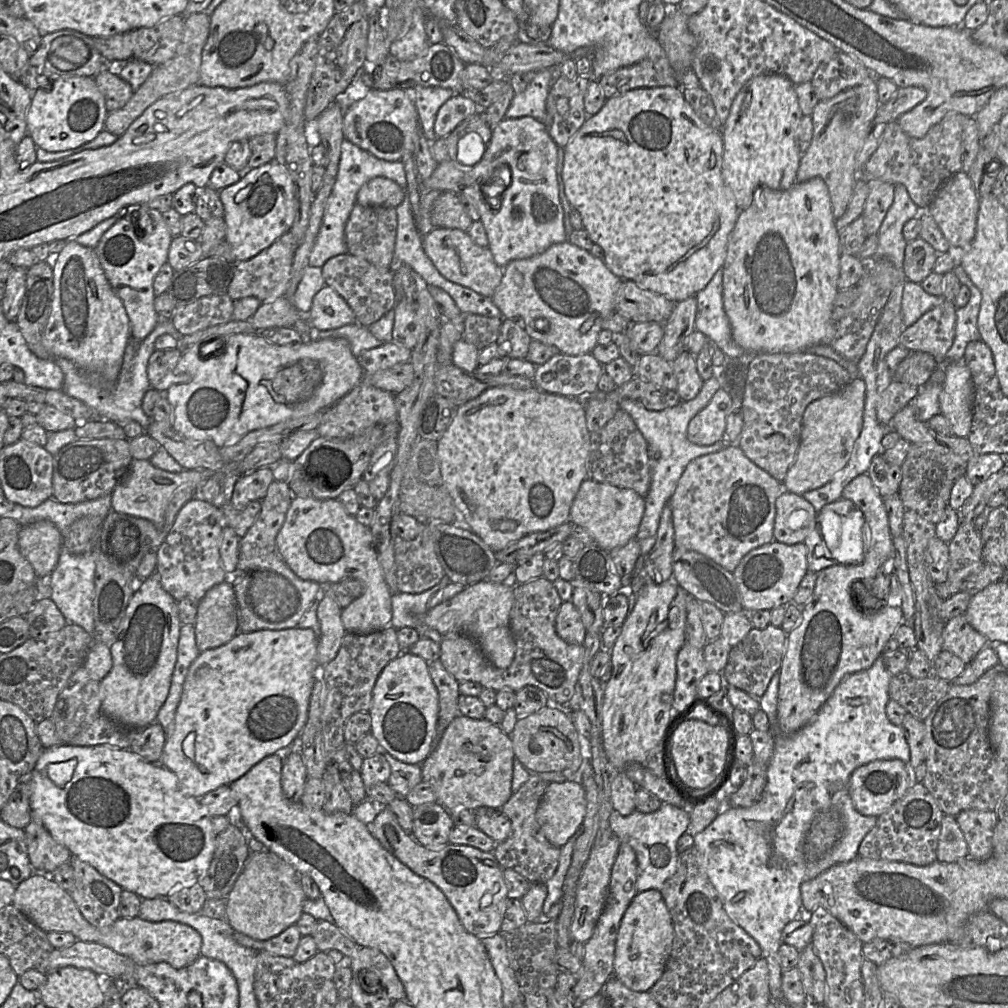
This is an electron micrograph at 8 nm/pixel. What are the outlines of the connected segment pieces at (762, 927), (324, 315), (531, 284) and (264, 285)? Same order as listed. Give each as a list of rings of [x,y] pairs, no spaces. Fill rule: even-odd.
[[[879,656],[870,668],[847,675],[834,689],[831,696],[823,704],[810,723],[792,734],[786,734],[778,731],[777,701],[780,672],[776,671],[772,676],[765,693],[759,698],[760,709],[767,714],[770,730],[774,736],[774,751],[771,760],[768,763],[767,783],[761,798],[758,802],[747,808],[722,808],[720,813],[709,826],[693,836],[694,846],[703,856],[703,868],[706,870],[710,882],[718,892],[728,916],[733,922],[750,934],[757,941],[762,950],[762,957],[766,959],[768,964],[769,989],[772,1000],[780,1001],[783,999],[782,974],[784,969],[781,966],[779,947],[782,943],[782,931],[784,927],[798,917],[799,911],[802,908],[801,884],[815,878],[833,865],[849,862],[858,857],[860,843],[876,824],[878,817],[863,816],[854,808],[848,792],[848,784],[851,774],[860,766],[868,764],[874,760],[899,759],[907,764],[910,761],[910,749],[902,726],[896,726],[891,723],[886,715],[886,706],[890,700],[888,689],[891,677],[891,674],[887,671],[884,664],[884,656]]]
[[[328,285],[314,296],[308,320],[316,330],[332,330],[356,323],[356,316],[335,289]]]
[[[567,240],[552,245],[537,256],[508,263],[491,299],[504,318],[515,321],[532,339],[554,345],[562,354],[583,355],[592,352],[598,344],[597,338],[602,330],[603,320],[610,312],[616,311],[615,297],[622,281],[608,269],[603,260]],[[542,320],[547,322],[548,328],[542,325],[537,329],[537,323]]]
[[[288,231],[256,256],[245,261],[234,262],[234,276],[228,287],[227,295],[233,301],[252,296],[262,303],[285,296],[291,279],[296,249],[297,242],[291,232]]]

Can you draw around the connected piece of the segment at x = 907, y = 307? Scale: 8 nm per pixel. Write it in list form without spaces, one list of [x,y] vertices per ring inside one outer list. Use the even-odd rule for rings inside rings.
[[[907,280],[902,296],[902,321],[905,328],[914,324],[927,311],[939,305],[945,298],[928,294],[919,283]]]

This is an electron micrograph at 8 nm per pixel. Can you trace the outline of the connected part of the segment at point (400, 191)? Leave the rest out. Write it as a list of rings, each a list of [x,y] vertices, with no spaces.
[[[375,177],[358,191],[356,203],[362,206],[396,208],[405,197],[406,191],[396,182],[385,177]]]

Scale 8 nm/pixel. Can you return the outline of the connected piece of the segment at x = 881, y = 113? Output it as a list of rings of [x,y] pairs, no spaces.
[[[916,86],[899,88],[886,103],[880,104],[874,120],[889,123],[897,120],[926,98],[925,89]]]

